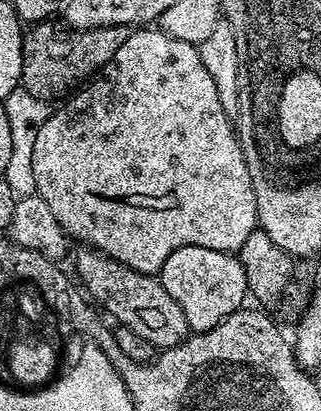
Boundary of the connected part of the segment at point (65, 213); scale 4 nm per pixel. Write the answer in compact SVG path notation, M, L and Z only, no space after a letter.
M156 27L137 28L129 32L126 43L122 43L122 47L114 51L114 59L110 59L110 63L106 63L104 68L91 78L90 83L77 88L68 99L61 109L53 108L46 123L42 123L38 140L34 142L32 166L36 184L35 196L46 199L50 211L54 211L54 219L58 219L58 223L73 242L80 241L76 243L83 243L87 248L122 263L128 269L156 275L166 263L166 259L174 255L174 251L187 245L210 247L214 251L235 254L258 227L254 187L233 118L229 117L222 107L222 99L218 99L218 87L214 87L214 79L210 71L206 71L197 46L191 45L183 37L161 33Z

